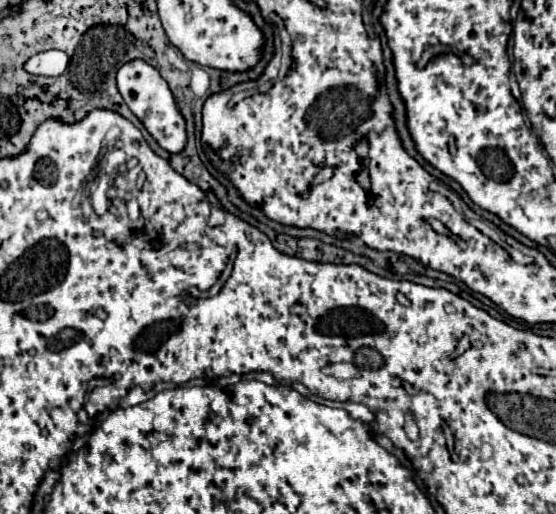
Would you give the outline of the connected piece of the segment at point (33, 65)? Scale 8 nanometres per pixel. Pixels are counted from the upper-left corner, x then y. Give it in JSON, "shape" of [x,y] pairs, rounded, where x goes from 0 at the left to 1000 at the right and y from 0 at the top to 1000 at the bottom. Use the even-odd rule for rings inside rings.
{"shape":[[[83,97],[65,105],[58,117],[47,121],[47,136],[54,144],[76,144],[76,148],[108,148],[122,128],[122,109],[108,97]]]}

